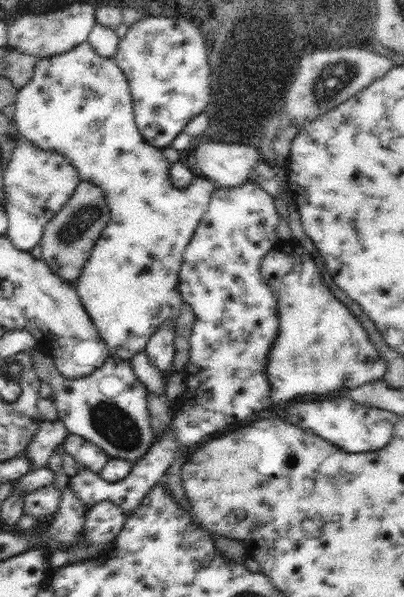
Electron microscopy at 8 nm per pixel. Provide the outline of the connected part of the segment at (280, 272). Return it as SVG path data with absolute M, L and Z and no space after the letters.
M279 241L261 259L261 277L271 287L279 313L277 341L273 343L267 359L271 405L305 397L321 399L339 395L343 389L361 387L369 381L381 379L387 371L387 363L379 359L379 353L369 343L363 325L327 291L315 271L311 275L295 271L295 257L299 255L295 251L291 253L293 259L285 255L285 241Z

